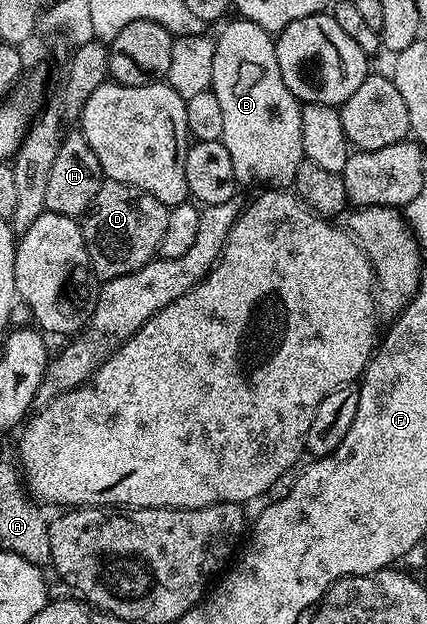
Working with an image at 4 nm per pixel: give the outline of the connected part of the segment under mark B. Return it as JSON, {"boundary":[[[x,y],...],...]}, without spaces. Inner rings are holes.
{"boundary":[[[241,17],[234,20],[214,39],[212,57],[212,81],[210,86],[216,100],[220,103],[221,116],[224,117],[222,144],[232,157],[232,169],[239,184],[263,183],[266,189],[286,189],[294,182],[294,174],[304,161],[302,153],[302,108],[303,104],[284,85],[280,77],[280,65],[276,65],[274,39],[271,32],[260,29],[252,21]]]}

